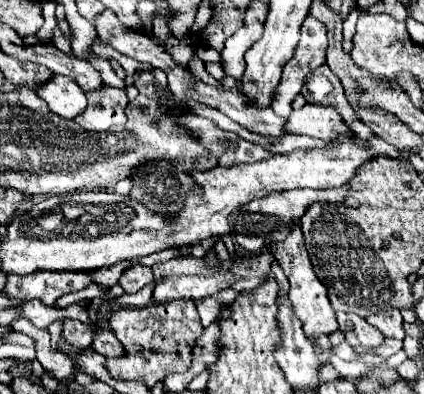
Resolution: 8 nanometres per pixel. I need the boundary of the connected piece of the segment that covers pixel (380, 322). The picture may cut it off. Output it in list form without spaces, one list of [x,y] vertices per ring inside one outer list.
[[[390,309],[382,315],[372,315],[368,317],[368,323],[372,327],[376,327],[384,337],[392,337],[392,339],[404,339],[404,329],[402,329],[402,315],[398,309]]]

